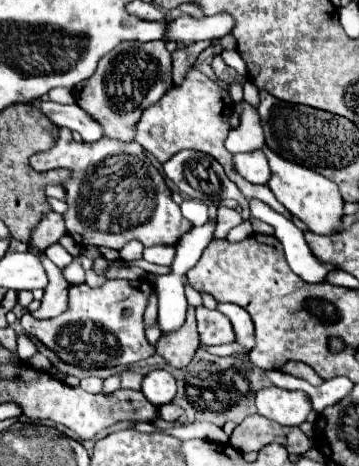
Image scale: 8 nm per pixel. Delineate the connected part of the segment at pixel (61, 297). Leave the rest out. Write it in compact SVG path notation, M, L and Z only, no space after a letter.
M43 262L43 266L47 270L49 284L45 288L41 308L37 312L33 312L33 316L35 318L53 318L53 316L59 316L67 308L69 282L63 278L63 274L59 272L59 268L53 262Z

